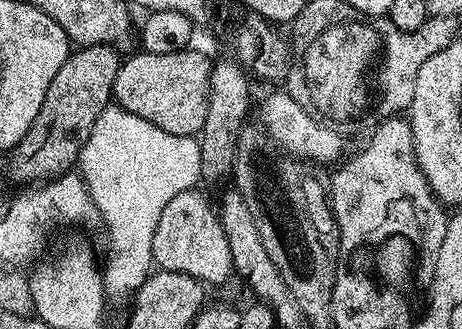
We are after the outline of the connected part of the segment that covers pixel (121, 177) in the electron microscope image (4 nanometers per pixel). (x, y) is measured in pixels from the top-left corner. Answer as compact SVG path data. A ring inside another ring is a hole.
M110 106L99 114L95 126L91 130L91 138L81 151L79 175L89 188L89 193L96 205L101 222L105 222L109 230L109 244L113 253L109 262L103 266L105 295L110 301L119 300L123 296L133 294L154 271L151 238L155 238L155 226L159 226L159 214L163 214L167 202L175 198L175 194L183 194L188 188L197 188L201 179L201 146L193 136L176 136L167 134L167 130L159 130L151 122L131 114L120 106Z

